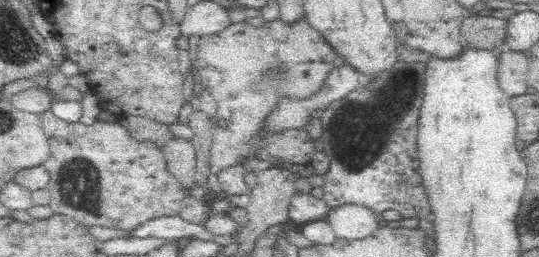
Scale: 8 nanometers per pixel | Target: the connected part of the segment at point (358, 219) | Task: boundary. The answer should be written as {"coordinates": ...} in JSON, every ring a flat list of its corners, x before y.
{"coordinates":[[341,205,334,208,325,218,338,238,358,240,368,237,380,226,380,216,369,207]]}

